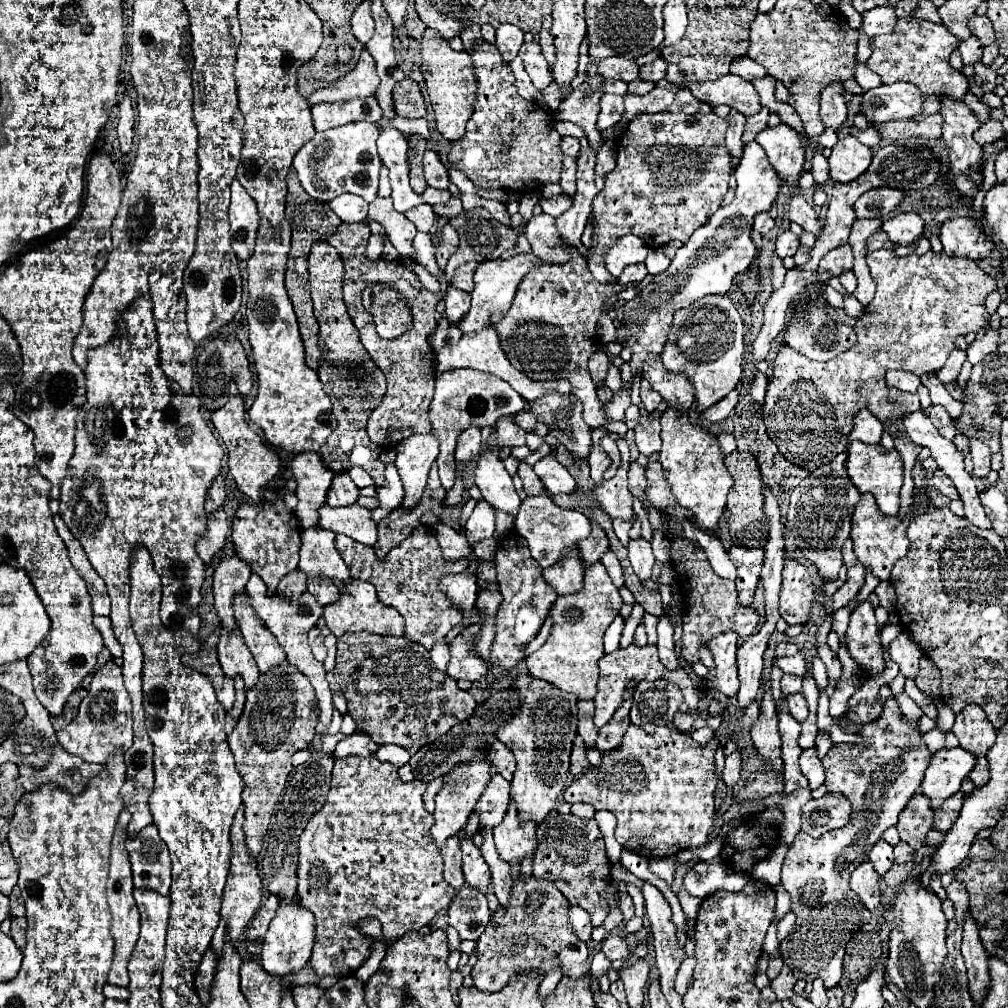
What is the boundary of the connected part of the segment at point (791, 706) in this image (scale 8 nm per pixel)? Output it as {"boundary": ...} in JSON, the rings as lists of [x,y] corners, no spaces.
{"boundary":[[[792,694],[786,698],[786,704],[788,704],[788,710],[792,714],[794,720],[798,722],[804,722],[804,718],[808,716],[808,708],[806,708],[806,700],[802,694]]]}

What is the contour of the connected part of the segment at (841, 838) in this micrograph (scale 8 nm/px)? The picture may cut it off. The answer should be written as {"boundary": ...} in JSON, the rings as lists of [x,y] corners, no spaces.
{"boundary":[[[888,698],[882,716],[866,724],[860,734],[864,742],[832,744],[822,758],[826,770],[824,784],[828,784],[828,790],[842,792],[852,802],[848,826],[826,832],[816,840],[806,832],[798,832],[788,848],[780,874],[780,886],[792,896],[792,912],[796,914],[794,930],[780,944],[782,960],[792,968],[796,978],[804,978],[808,984],[822,978],[826,990],[838,986],[844,948],[872,916],[848,888],[848,878],[856,864],[868,858],[868,852],[880,840],[882,832],[896,824],[900,810],[918,790],[924,770],[928,768],[928,758],[932,756],[922,742],[916,722],[902,716],[894,698]]]}

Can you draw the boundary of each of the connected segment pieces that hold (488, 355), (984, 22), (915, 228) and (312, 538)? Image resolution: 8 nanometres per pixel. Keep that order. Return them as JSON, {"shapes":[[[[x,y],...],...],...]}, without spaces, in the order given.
{"shapes":[[[[478,330],[476,334],[464,334],[460,338],[460,342],[456,346],[446,346],[442,350],[438,350],[436,356],[436,370],[452,370],[452,368],[476,368],[476,370],[484,370],[490,372],[502,380],[506,380],[512,388],[516,388],[516,392],[526,398],[528,402],[532,402],[534,398],[538,398],[540,394],[548,392],[548,390],[556,390],[560,394],[568,394],[570,386],[568,382],[562,380],[554,380],[554,382],[532,382],[528,376],[524,376],[522,372],[518,372],[506,358],[502,346],[500,346],[500,338],[496,334],[496,330]]],[[[974,16],[970,20],[970,32],[982,42],[982,46],[988,46],[994,42],[994,28],[986,16]]],[[[904,212],[904,214],[896,214],[894,218],[886,220],[882,224],[882,230],[888,234],[892,242],[908,246],[910,242],[922,236],[924,220],[916,212]]],[[[318,526],[308,528],[302,532],[302,548],[300,548],[300,562],[298,570],[306,574],[306,578],[320,578],[320,580],[338,580],[348,582],[352,580],[348,566],[340,558],[336,544],[336,534],[328,530],[320,530]]]]}

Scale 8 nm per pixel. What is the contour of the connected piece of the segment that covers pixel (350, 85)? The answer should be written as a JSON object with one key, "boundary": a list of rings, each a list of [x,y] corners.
{"boundary":[[[362,50],[356,68],[348,72],[344,78],[340,78],[338,82],[330,84],[328,88],[316,90],[308,98],[308,104],[310,106],[316,106],[320,102],[334,104],[334,102],[348,102],[356,98],[374,96],[374,92],[378,90],[378,84],[380,84],[380,78],[376,72],[376,62],[366,50]]]}

